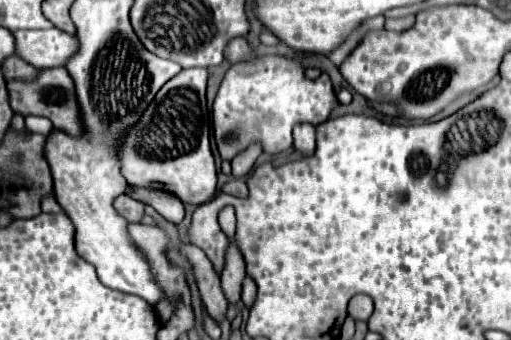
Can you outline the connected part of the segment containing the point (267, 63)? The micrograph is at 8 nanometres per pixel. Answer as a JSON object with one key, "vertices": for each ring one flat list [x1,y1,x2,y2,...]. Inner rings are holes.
{"vertices":[[297,52,293,58,267,54,229,68,213,102,213,136,223,160,233,160,251,142,261,142,267,154,283,152,293,144,291,128,295,124,321,124,329,118,337,106,331,80,327,74,309,80,301,64,303,56,311,54]]}

